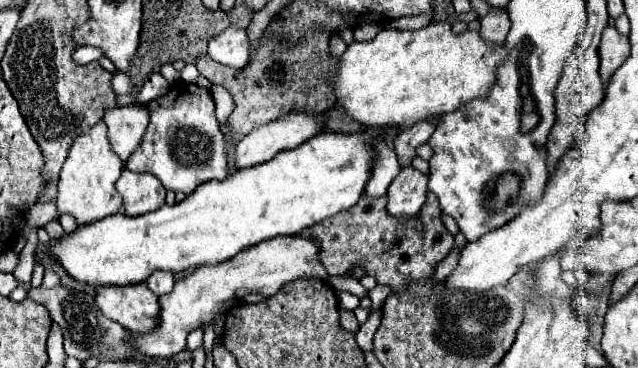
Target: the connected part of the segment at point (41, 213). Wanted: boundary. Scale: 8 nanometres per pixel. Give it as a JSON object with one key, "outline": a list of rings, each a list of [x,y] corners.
{"outline":[[[47,201],[47,203],[37,203],[37,205],[33,205],[24,215],[27,225],[43,227],[45,223],[49,223],[49,221],[57,215],[57,209],[55,209],[55,203],[53,203],[53,201]]]}

